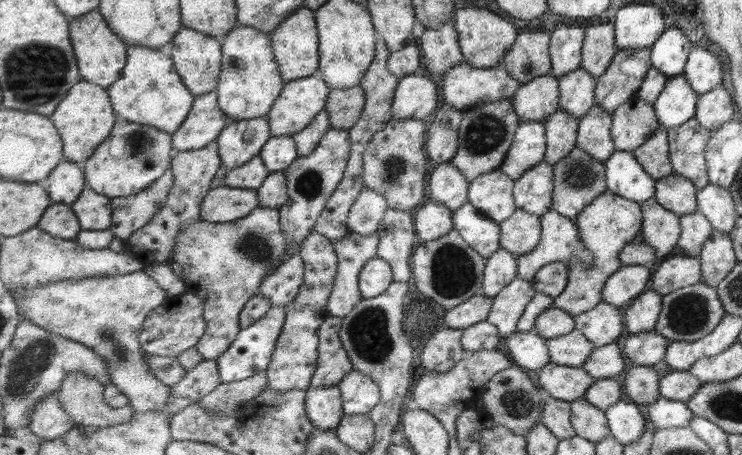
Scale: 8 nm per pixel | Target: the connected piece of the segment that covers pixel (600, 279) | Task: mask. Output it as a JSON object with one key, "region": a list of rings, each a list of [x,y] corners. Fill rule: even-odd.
{"region":[[[607,190],[598,196],[576,218],[580,227],[582,240],[586,247],[596,256],[594,267],[586,267],[583,263],[569,264],[568,283],[565,290],[554,299],[554,307],[565,309],[573,317],[590,312],[603,300],[604,288],[610,276],[613,276],[621,267],[620,252],[633,243],[636,236],[641,234],[644,222],[644,213],[640,203],[629,200]]]}

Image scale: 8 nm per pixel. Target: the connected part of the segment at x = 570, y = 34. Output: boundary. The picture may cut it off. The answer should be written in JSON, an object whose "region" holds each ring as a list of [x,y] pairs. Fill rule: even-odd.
{"region":[[[565,22],[565,24],[555,24],[551,33],[550,48],[553,66],[550,75],[560,79],[582,67],[582,48],[586,29],[567,26]]]}

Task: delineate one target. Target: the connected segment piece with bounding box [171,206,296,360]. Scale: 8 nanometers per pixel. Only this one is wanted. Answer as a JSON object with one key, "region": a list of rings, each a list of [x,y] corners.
{"region":[[[259,206],[243,218],[228,223],[213,223],[201,220],[191,226],[183,227],[180,235],[177,235],[172,262],[178,262],[183,268],[188,269],[188,290],[196,293],[204,299],[204,321],[207,322],[205,335],[197,344],[196,350],[205,359],[218,359],[229,351],[233,342],[240,335],[240,315],[244,311],[248,300],[260,292],[263,278],[275,271],[277,266],[285,260],[288,248],[296,242],[292,242],[287,233],[284,232],[280,223],[280,209]]]}

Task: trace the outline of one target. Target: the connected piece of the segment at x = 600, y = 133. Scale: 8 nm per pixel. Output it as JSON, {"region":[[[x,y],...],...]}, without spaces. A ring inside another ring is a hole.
{"region":[[[595,104],[587,115],[580,118],[576,146],[585,149],[593,158],[606,161],[616,151],[612,137],[614,116],[608,109]]]}

